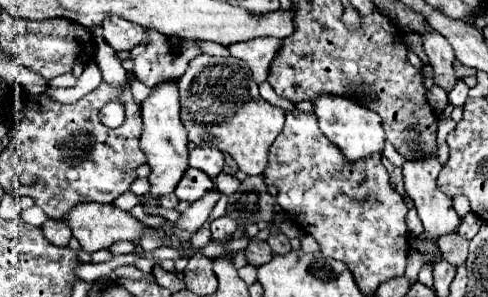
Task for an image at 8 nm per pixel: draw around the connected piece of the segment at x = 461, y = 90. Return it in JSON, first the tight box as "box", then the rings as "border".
{"box":[448,81,468,107],"border":[[[458,81],[458,87],[454,91],[450,91],[450,95],[448,95],[452,107],[462,107],[466,97],[468,97],[468,85],[464,81]]]}

